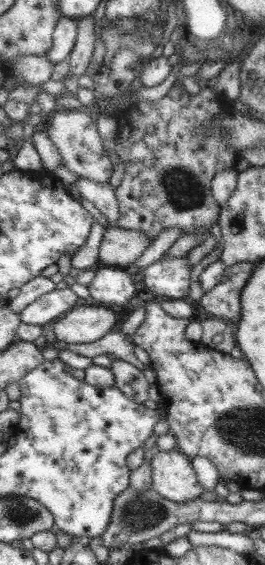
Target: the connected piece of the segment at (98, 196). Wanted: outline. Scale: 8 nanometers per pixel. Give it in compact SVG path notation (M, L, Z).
M78 177L75 185L78 188L80 196L84 197L86 201L90 201L96 209L100 209L100 213L108 221L117 223L118 201L116 199L115 189L109 182L98 184Z

